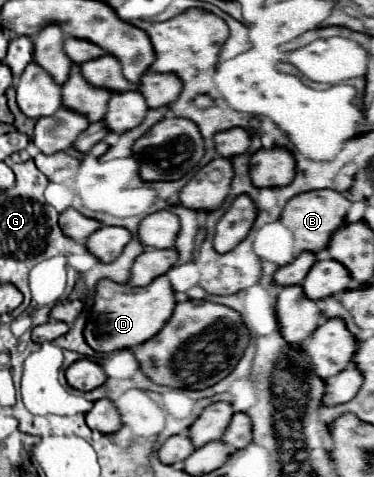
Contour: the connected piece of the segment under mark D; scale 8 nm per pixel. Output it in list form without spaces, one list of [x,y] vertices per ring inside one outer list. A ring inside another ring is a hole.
[[[166,275],[156,277],[146,287],[118,285],[110,279],[100,279],[94,293],[94,305],[84,327],[84,341],[98,353],[134,349],[136,345],[152,339],[164,327],[164,321],[168,321],[168,317],[172,315],[174,305],[176,297]]]

